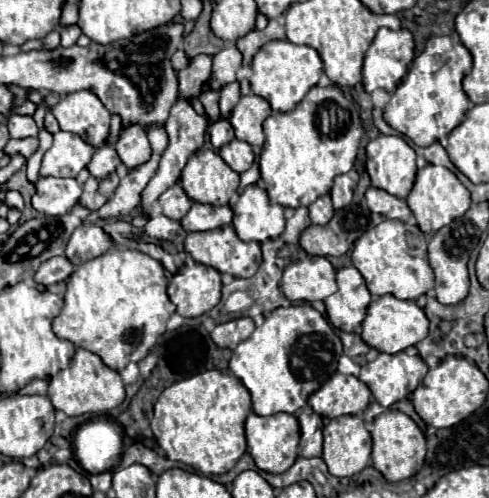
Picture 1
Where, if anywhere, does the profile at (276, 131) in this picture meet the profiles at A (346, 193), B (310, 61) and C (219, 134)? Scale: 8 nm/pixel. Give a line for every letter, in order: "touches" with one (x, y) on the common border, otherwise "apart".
A: touches (336, 176)
B: touches (297, 103)
C: apart

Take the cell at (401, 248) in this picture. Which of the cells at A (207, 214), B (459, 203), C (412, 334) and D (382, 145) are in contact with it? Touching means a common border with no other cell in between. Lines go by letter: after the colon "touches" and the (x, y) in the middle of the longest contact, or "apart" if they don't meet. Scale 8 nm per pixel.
A: apart
B: touches (420, 229)
C: touches (395, 296)
D: apart

